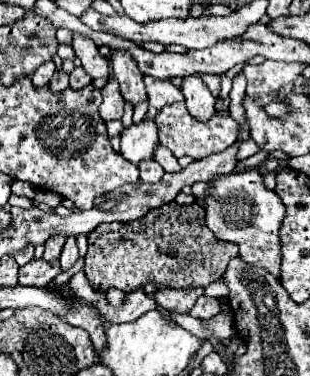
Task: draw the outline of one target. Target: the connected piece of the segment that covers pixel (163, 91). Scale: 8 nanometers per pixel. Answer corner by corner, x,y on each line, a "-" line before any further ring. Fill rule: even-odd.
145,77
145,87
147,87
147,103
149,103
149,111
145,119
153,121
155,115
161,111
161,107
183,101
181,89
177,89
171,81
159,81
153,77

